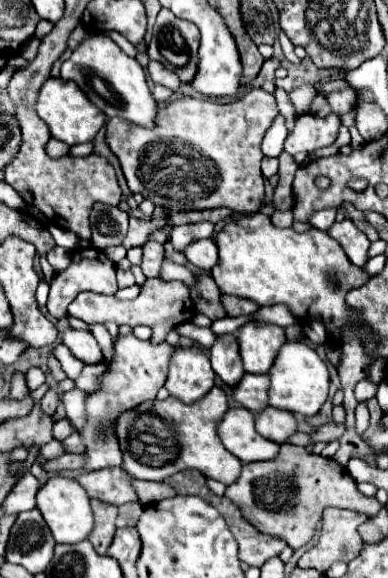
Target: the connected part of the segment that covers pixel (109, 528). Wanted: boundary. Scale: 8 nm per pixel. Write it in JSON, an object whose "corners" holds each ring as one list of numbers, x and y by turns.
{"corners":[[91,499,91,507,93,507,93,515,95,515,95,527,89,535,89,541,93,543,93,547,99,555,107,555,107,549,113,543,113,535,115,535,117,507,97,501,97,499]]}

